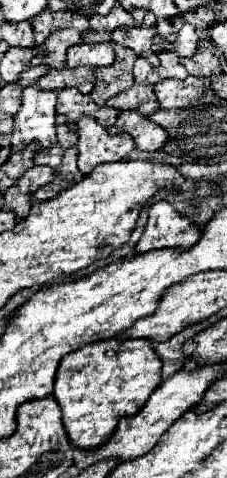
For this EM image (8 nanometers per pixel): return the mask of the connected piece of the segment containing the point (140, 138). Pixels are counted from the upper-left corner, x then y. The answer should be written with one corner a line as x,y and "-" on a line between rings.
121,111
119,119
113,127
109,127
111,135
117,133
129,133
137,145
137,149
141,151
159,151
163,149
163,145
167,143
169,135
163,127
155,125
153,121
149,121
147,117
135,113
135,111

